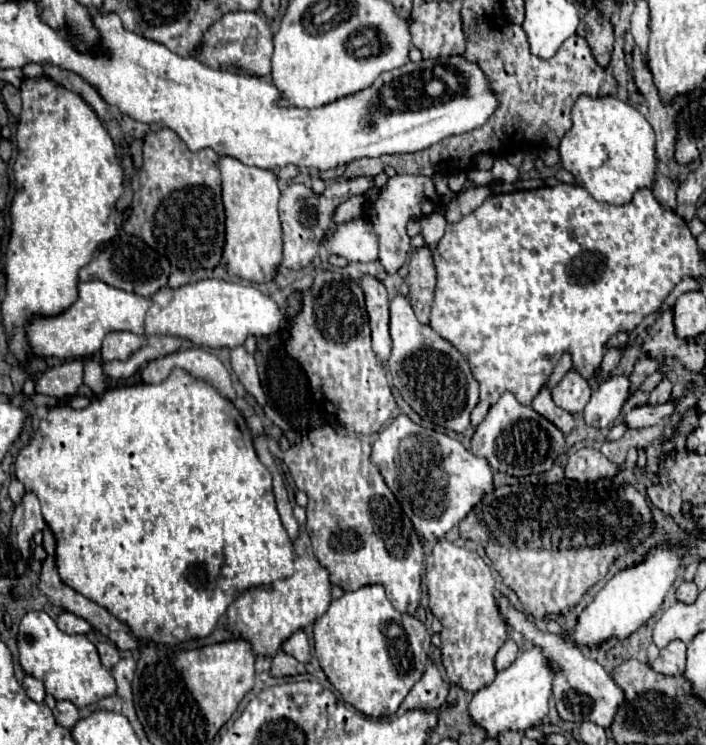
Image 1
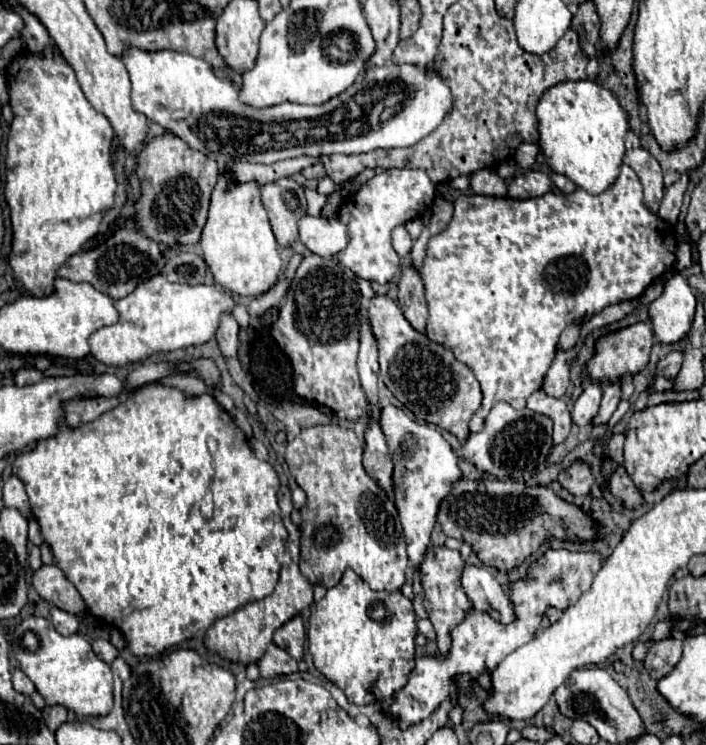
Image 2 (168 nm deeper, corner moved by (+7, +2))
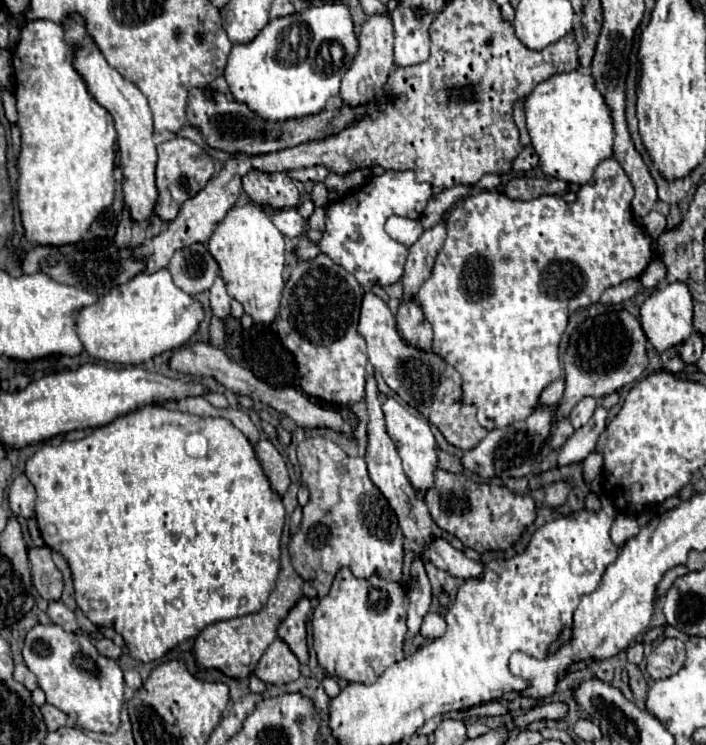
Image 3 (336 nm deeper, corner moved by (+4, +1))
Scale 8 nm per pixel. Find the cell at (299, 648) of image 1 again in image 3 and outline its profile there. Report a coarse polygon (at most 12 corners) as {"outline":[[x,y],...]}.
{"outline":[[306,596],[278,626],[300,664],[308,664]]}

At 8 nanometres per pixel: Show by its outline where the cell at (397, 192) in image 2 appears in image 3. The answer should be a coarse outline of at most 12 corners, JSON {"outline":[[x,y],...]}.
{"outline":[[388,170],[334,202],[304,260],[330,256],[366,292],[402,278],[390,216],[420,218],[432,186]]}

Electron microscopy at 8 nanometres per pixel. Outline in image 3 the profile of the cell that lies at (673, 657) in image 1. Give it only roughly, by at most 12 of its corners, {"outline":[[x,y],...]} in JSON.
{"outline":[[664,638],[648,656],[652,680],[674,676],[686,660],[684,642]]}

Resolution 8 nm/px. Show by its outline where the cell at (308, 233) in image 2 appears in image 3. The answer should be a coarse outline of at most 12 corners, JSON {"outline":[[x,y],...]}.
{"outline":[[298,210],[266,212],[274,226],[288,238],[300,238],[310,230]]}

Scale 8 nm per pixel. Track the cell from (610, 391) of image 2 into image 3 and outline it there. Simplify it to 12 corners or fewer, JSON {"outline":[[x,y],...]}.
{"outline":[[600,404],[586,426],[560,450],[558,464],[584,460],[606,428],[608,410]]}

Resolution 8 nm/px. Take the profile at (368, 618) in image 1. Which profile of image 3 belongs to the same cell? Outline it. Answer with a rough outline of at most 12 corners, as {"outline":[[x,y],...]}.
{"outline":[[336,574],[312,618],[318,664],[376,682],[404,658],[404,588]]}

